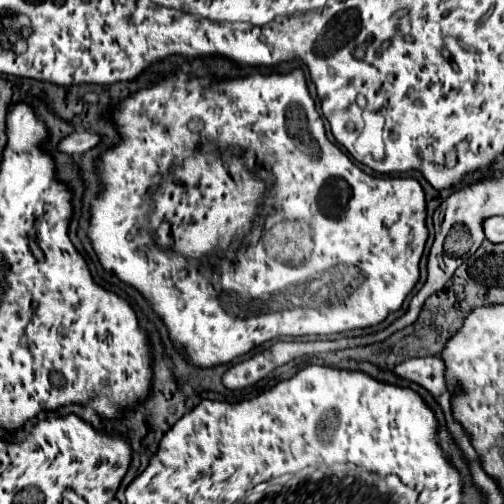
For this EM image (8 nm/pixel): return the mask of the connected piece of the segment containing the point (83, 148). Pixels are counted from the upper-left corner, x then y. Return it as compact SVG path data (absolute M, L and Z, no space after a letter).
M74 132L60 142L60 150L66 154L84 154L100 144L100 136L94 132Z

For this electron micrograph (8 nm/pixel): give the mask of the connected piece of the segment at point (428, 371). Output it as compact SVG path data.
M426 356L426 358L412 358L394 368L394 372L402 378L418 382L426 390L432 392L436 402L442 406L446 420L452 420L452 394L446 382L446 366L440 356Z

